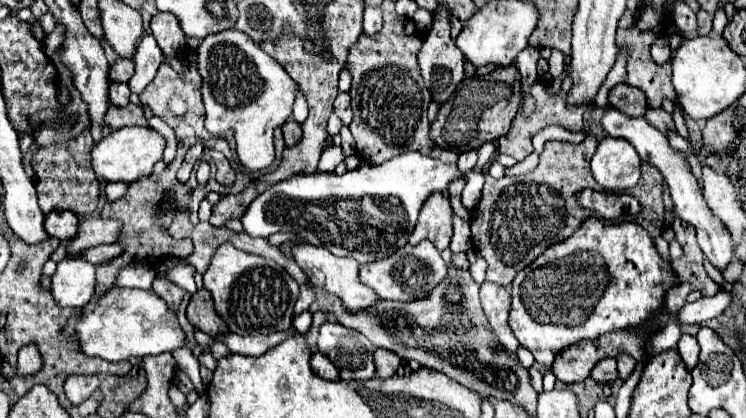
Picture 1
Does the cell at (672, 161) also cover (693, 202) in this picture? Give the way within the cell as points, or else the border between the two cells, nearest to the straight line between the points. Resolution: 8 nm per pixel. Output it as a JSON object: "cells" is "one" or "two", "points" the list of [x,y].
{"cells":"one","points":[[683,182]]}

